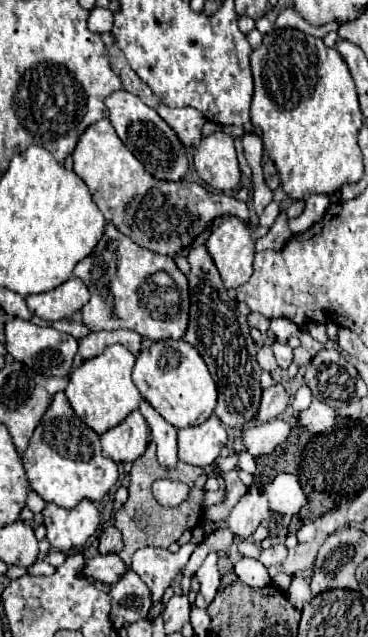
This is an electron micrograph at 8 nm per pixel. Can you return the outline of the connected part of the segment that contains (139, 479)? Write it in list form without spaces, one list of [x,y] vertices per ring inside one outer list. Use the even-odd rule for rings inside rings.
[[[149,442],[145,454],[141,458],[137,458],[133,462],[131,468],[131,484],[129,484],[129,500],[117,510],[115,514],[115,528],[121,530],[123,534],[123,550],[119,552],[119,558],[125,562],[125,566],[131,564],[131,558],[135,554],[135,550],[143,548],[143,546],[159,546],[159,548],[169,548],[173,542],[179,540],[179,536],[189,530],[195,528],[199,524],[199,518],[203,516],[201,510],[201,500],[203,500],[203,490],[197,490],[193,486],[193,482],[203,474],[203,468],[197,466],[189,466],[185,462],[177,462],[175,468],[167,470],[165,466],[159,466],[157,456],[155,456],[155,442]],[[157,478],[169,478],[169,480],[179,480],[183,484],[189,486],[189,496],[185,502],[173,506],[173,508],[161,508],[159,502],[153,498],[151,492],[151,484]]]

